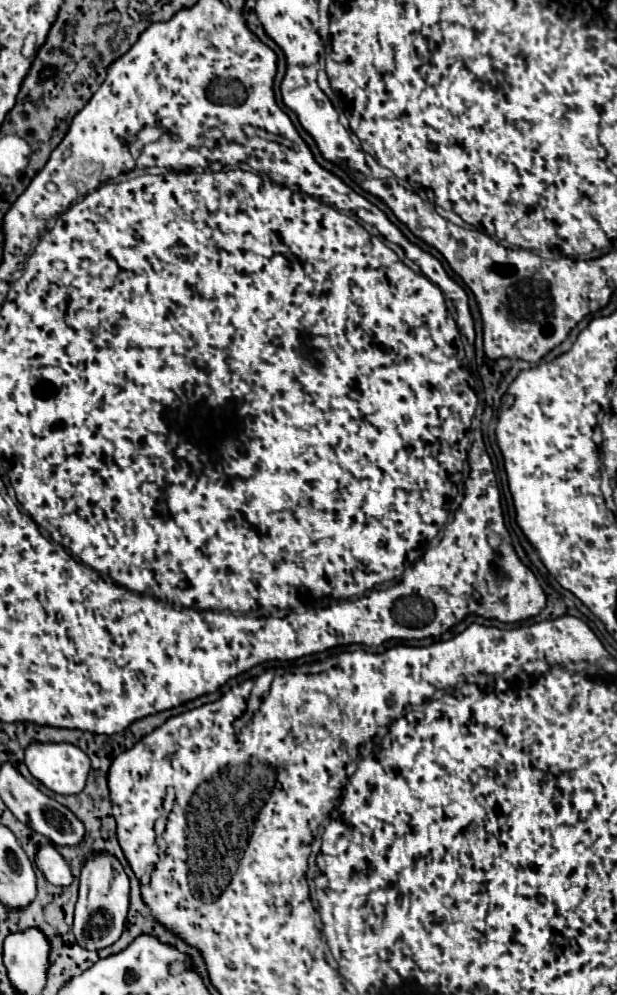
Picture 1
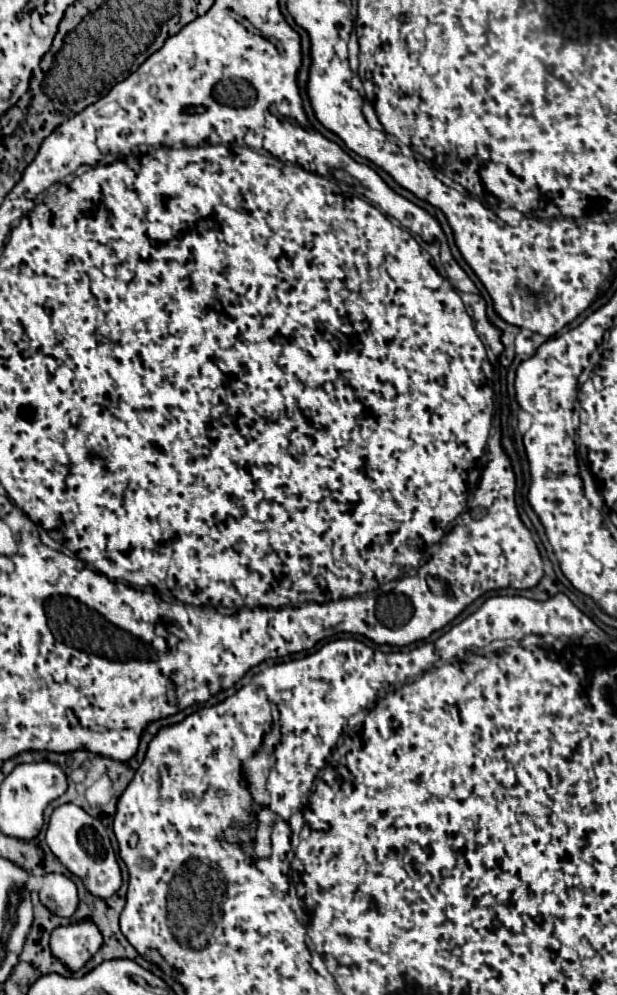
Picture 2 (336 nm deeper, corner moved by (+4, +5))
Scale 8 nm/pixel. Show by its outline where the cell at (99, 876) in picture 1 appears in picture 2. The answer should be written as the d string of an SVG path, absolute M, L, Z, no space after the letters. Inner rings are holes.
M84 917L74 925L62 925L52 931L52 953L72 971L84 967L84 963L102 947L102 933L92 917Z

